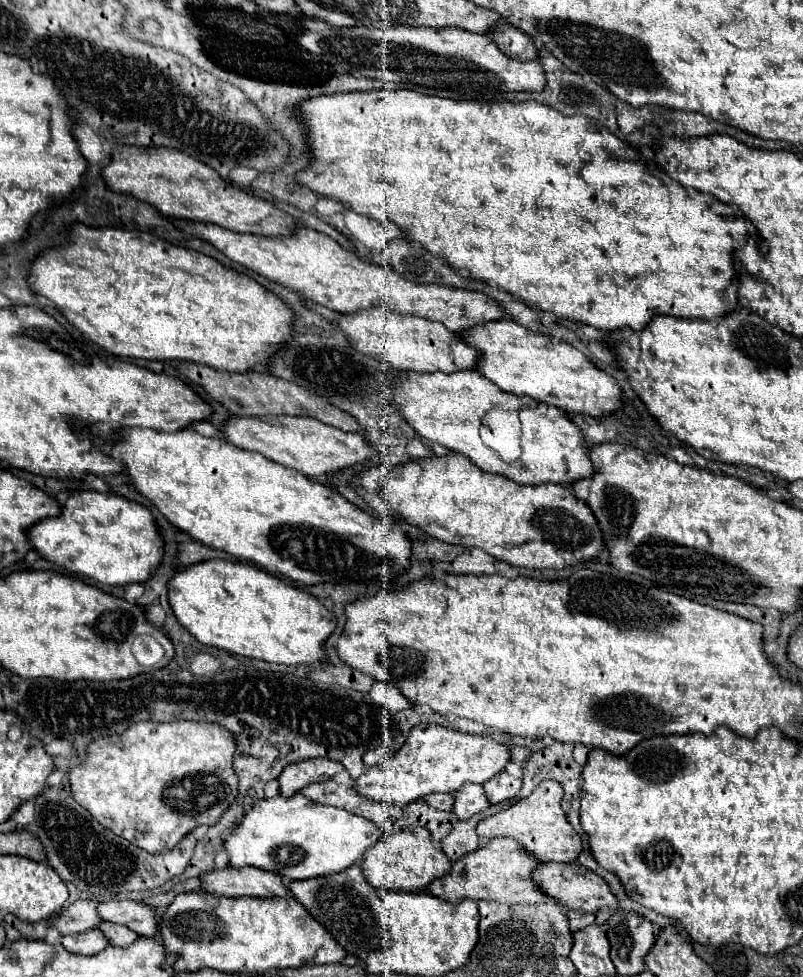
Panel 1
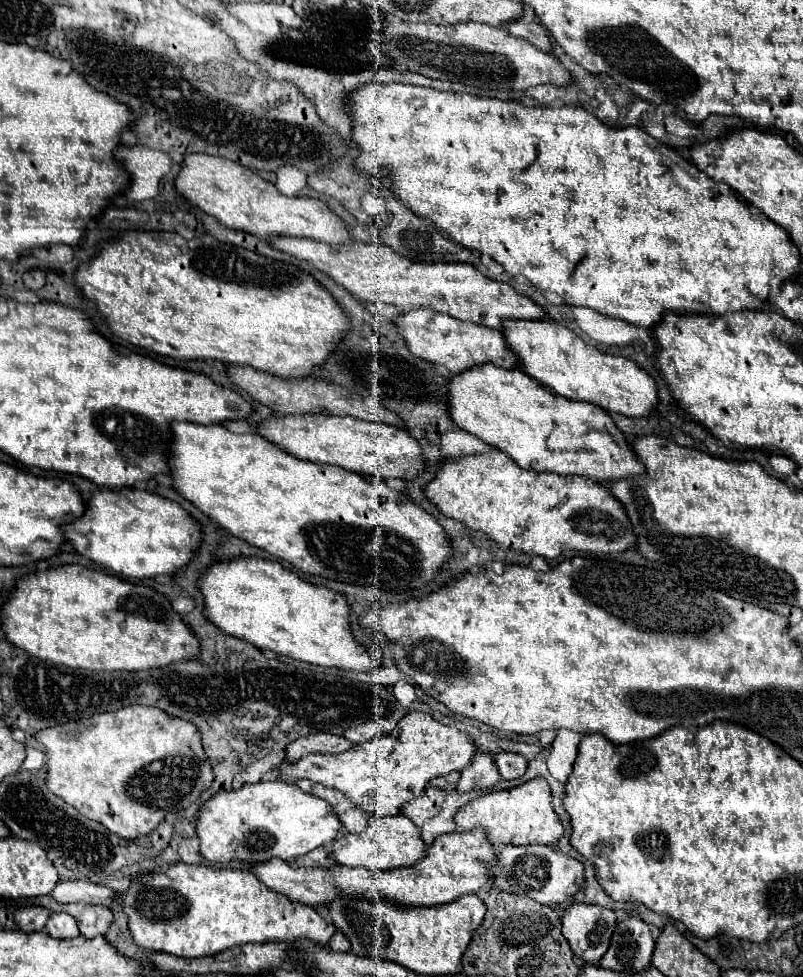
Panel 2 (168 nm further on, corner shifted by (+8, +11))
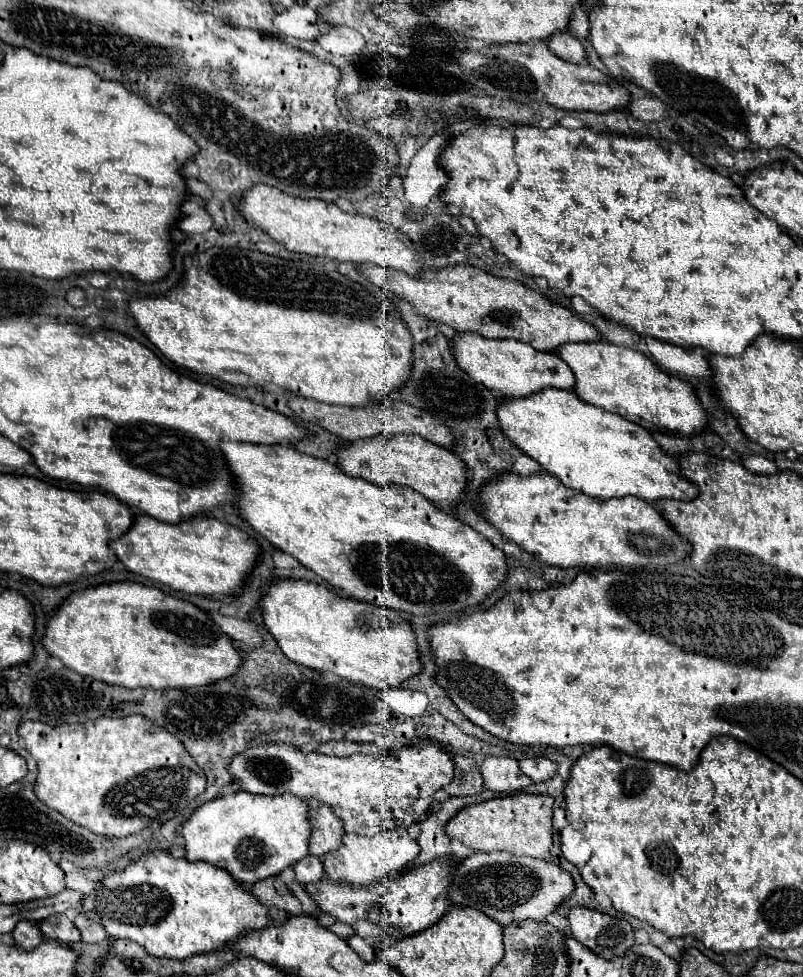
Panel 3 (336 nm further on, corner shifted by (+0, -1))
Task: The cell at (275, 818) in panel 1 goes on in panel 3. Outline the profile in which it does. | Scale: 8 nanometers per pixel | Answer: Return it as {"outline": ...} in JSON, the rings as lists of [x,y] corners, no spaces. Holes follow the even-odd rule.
{"outline":[[[239,791],[203,803],[183,823],[189,861],[207,861],[229,871],[241,883],[275,877],[309,855],[311,819],[309,805],[293,795],[253,795]]]}

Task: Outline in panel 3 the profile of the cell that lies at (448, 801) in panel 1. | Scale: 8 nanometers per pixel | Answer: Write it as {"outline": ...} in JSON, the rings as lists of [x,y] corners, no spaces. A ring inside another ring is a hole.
{"outline":[[[455,753],[455,779],[447,787],[443,787],[443,791],[449,793],[451,797],[465,797],[465,795],[481,793],[483,779],[481,779],[477,761]]]}

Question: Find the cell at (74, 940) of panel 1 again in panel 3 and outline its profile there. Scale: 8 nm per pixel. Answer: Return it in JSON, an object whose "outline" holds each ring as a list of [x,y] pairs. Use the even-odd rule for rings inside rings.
{"outline":[[[53,915],[51,919],[45,919],[43,923],[39,923],[39,927],[41,927],[43,935],[49,939],[57,939],[63,943],[81,941],[79,929],[73,925],[73,921],[67,915]]]}

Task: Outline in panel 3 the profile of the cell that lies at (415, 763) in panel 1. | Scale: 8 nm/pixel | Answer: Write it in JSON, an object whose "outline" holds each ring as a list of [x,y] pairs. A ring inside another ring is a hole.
{"outline":[[[429,737],[413,741],[405,747],[401,747],[397,753],[373,753],[373,755],[357,753],[351,757],[327,757],[327,755],[319,755],[319,753],[305,755],[295,747],[277,743],[277,745],[257,745],[243,755],[235,755],[235,759],[231,759],[229,771],[231,771],[231,775],[235,775],[235,783],[239,783],[241,789],[249,791],[249,793],[261,793],[261,795],[291,793],[291,795],[297,795],[303,799],[315,797],[321,803],[327,803],[333,807],[335,815],[339,815],[343,819],[347,833],[371,837],[385,829],[409,827],[409,825],[421,821],[421,817],[429,811],[429,807],[433,803],[435,791],[439,791],[441,787],[445,787],[453,781],[455,757],[451,755],[451,751],[445,745],[441,745]]]}

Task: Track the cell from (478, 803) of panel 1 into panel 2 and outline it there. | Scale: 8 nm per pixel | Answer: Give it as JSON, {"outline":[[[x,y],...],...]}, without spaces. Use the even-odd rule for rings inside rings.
{"outline":[[[477,751],[471,759],[471,767],[467,767],[457,785],[459,793],[469,793],[475,789],[491,789],[501,781],[501,775],[495,767],[495,757],[491,753]]]}

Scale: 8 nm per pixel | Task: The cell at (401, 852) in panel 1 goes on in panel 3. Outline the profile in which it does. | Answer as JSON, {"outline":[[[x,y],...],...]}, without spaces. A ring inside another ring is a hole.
{"outline":[[[397,827],[391,831],[381,831],[375,837],[359,837],[347,833],[343,839],[343,847],[325,855],[325,873],[331,881],[347,881],[351,885],[371,885],[381,879],[399,875],[411,861],[419,855],[419,845],[409,837],[405,827]]]}

